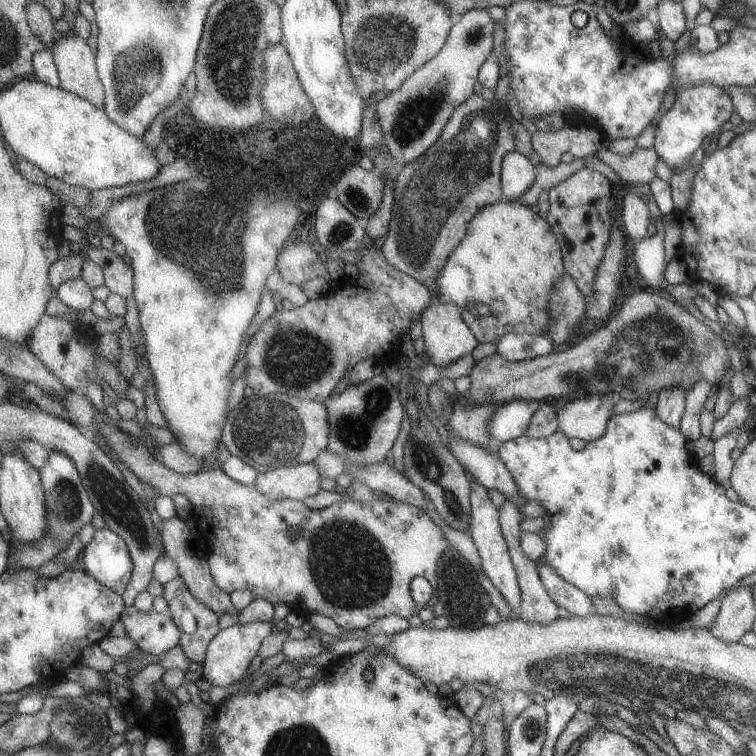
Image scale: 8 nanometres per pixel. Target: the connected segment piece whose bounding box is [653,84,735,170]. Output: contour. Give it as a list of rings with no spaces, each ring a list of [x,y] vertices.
[[[698,84],[676,92],[673,106],[660,118],[656,130],[654,148],[659,158],[672,170],[686,166],[694,152],[700,148],[706,136],[714,135],[714,130],[730,120],[735,108],[728,90],[714,84]]]

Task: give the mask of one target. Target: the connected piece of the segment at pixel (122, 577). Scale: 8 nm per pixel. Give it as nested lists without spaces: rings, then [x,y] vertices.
[[[107,527],[98,529],[94,538],[82,548],[86,572],[106,588],[123,594],[130,582],[133,562],[127,547],[118,534]]]

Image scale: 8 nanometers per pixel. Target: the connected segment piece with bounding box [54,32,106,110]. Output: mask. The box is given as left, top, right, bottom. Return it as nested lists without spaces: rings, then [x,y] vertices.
[[[74,32],[63,35],[56,42],[54,54],[62,77],[62,88],[102,110],[106,104],[106,88],[102,88],[99,70],[96,70],[96,56],[86,40]]]

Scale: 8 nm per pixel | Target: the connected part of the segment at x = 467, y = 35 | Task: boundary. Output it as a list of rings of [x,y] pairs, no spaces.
[[[487,8],[470,9],[467,13],[457,17],[448,34],[447,42],[440,52],[424,66],[420,66],[416,72],[410,74],[400,89],[388,93],[385,98],[374,104],[378,122],[383,130],[383,142],[400,168],[422,157],[435,144],[435,141],[439,140],[444,126],[447,126],[448,120],[458,106],[466,102],[479,89],[479,70],[484,62],[487,62],[487,58],[493,56],[491,52],[494,46],[494,23]]]

